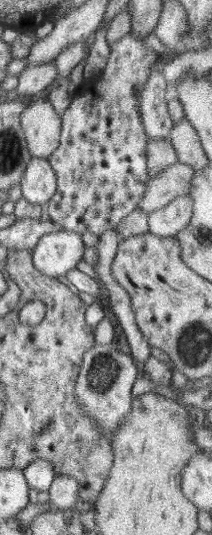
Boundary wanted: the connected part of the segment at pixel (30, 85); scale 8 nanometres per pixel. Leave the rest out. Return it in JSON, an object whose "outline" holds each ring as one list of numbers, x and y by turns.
{"outline":[[51,61,39,66,26,66,18,77,19,96,35,96,49,88,58,80,57,68]]}

